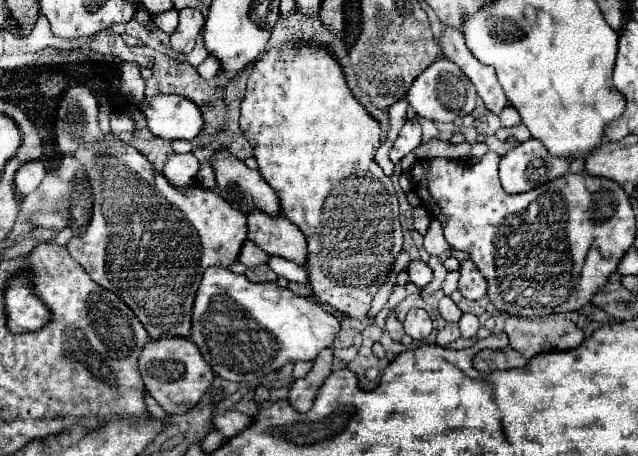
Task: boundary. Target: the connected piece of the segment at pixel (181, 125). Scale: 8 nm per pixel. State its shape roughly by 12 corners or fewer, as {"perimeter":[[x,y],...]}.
{"perimeter":[[183,95],[143,99],[147,127],[163,139],[195,139],[203,115]]}

